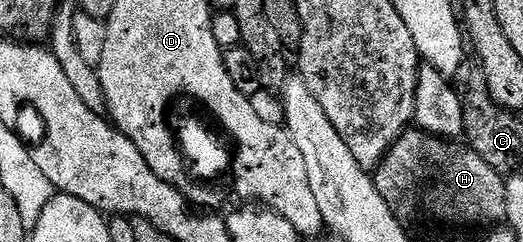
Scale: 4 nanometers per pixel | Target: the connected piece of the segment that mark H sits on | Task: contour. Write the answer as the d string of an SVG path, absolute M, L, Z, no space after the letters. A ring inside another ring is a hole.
M409 129L401 135L384 155L384 159L374 172L378 193L394 209L400 207L425 207L436 219L444 223L492 223L488 225L500 225L506 219L506 179L499 175L478 153L474 153L471 147L461 145L456 141L445 141L443 138L429 135L427 131ZM432 183L428 196L423 195L424 186Z

